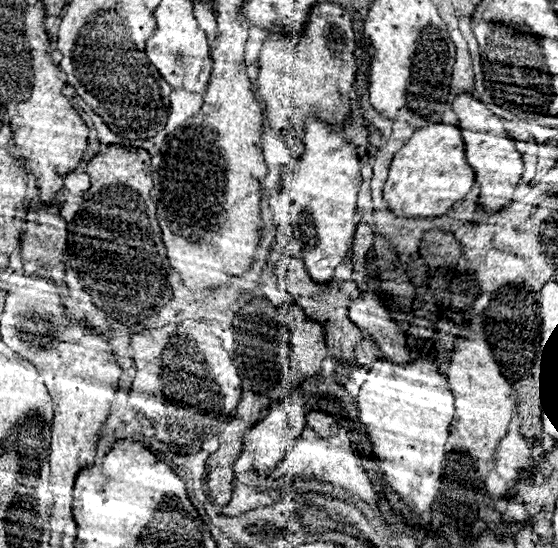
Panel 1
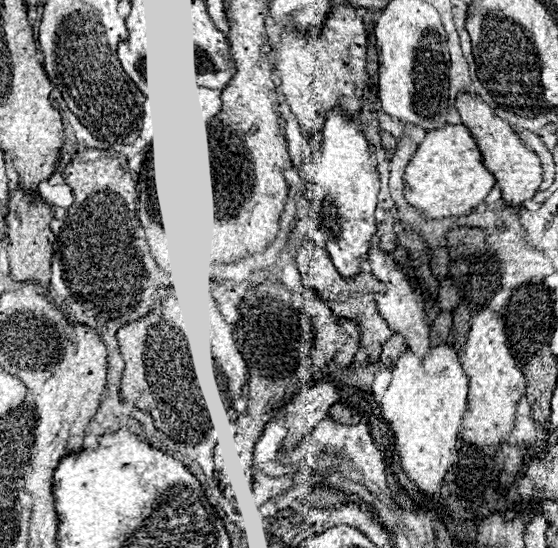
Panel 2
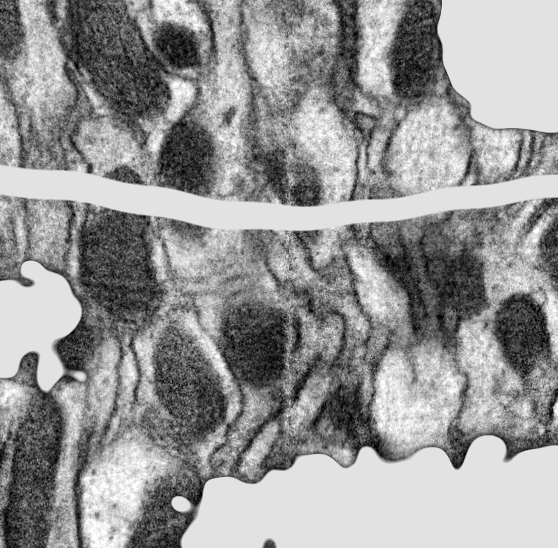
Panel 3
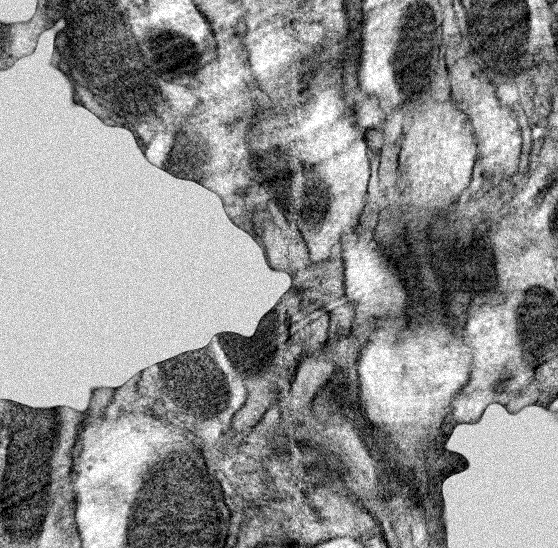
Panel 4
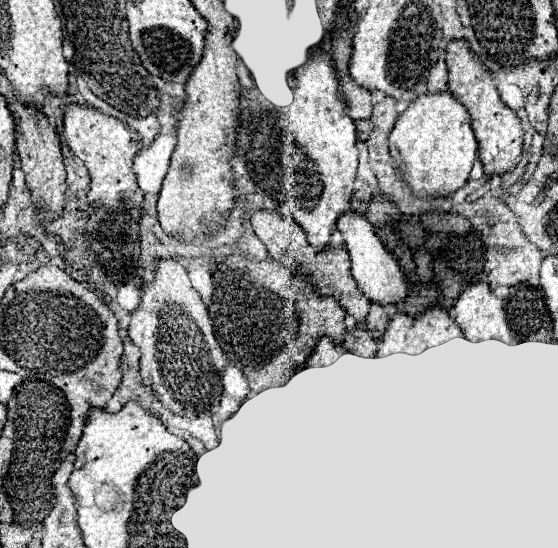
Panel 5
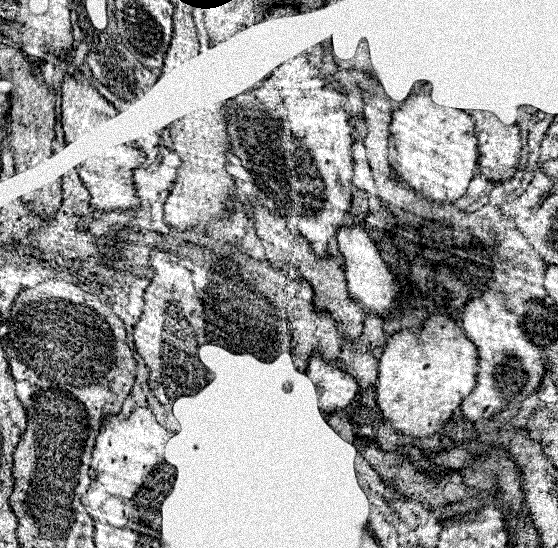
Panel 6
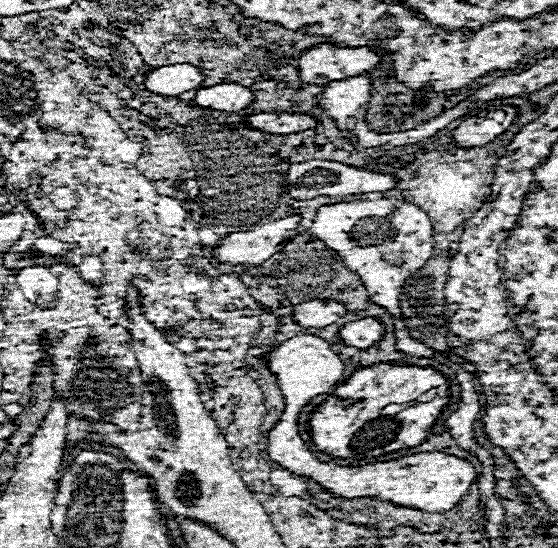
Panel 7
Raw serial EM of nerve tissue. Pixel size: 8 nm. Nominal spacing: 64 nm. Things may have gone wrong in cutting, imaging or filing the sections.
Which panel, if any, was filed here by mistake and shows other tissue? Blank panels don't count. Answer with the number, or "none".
7

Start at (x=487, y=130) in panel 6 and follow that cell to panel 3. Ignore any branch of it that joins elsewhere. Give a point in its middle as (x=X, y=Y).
(x=496, y=140)

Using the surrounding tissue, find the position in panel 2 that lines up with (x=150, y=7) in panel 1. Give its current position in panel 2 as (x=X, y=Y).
(x=125, y=21)

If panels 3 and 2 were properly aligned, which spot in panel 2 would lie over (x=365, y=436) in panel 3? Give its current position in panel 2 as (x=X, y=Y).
(x=380, y=416)

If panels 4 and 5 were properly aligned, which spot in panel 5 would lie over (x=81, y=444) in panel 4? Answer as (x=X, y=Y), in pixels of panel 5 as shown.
(x=85, y=441)

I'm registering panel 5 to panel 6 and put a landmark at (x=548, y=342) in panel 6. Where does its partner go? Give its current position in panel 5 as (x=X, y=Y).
(x=533, y=323)

